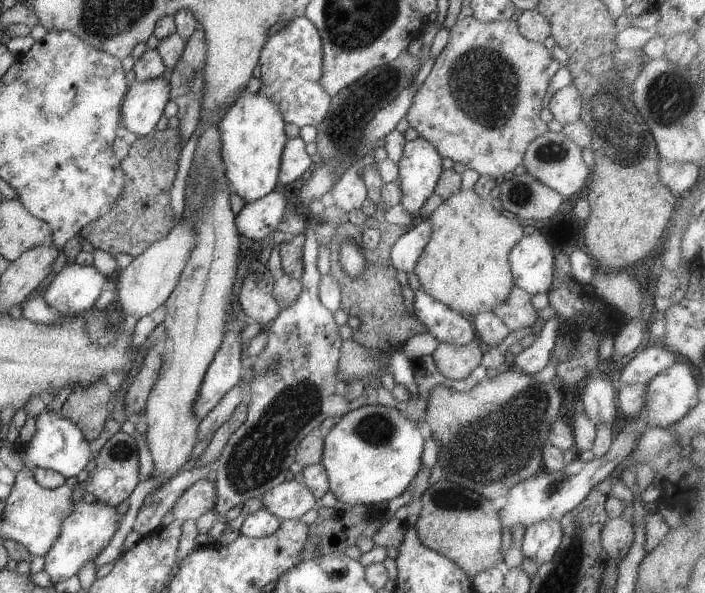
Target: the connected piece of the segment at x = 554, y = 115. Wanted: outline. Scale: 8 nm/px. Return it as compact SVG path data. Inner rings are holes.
M570 83L552 94L547 110L553 120L564 126L579 119L582 103L577 88Z

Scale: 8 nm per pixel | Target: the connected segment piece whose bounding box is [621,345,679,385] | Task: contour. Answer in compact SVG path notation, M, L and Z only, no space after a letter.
M649 346L640 348L637 355L633 356L623 369L622 384L639 383L646 384L657 373L669 368L678 356L665 350L662 346Z

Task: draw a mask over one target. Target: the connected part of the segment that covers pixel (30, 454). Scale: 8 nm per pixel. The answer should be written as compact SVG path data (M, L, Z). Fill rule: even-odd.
M43 411L35 421L33 438L22 448L20 455L23 466L33 468L45 468L62 474L65 478L76 476L78 472L89 468L92 463L93 453L89 450L89 444L81 429L77 428L68 418L63 418L59 413Z

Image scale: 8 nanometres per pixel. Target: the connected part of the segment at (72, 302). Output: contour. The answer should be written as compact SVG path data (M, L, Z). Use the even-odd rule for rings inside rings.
M82 263L62 264L58 266L50 275L47 282L43 285L45 290L41 294L41 299L45 300L45 304L58 314L79 314L85 312L94 306L95 300L99 298L99 294L103 289L107 288L111 280L101 274L95 267L84 265Z

